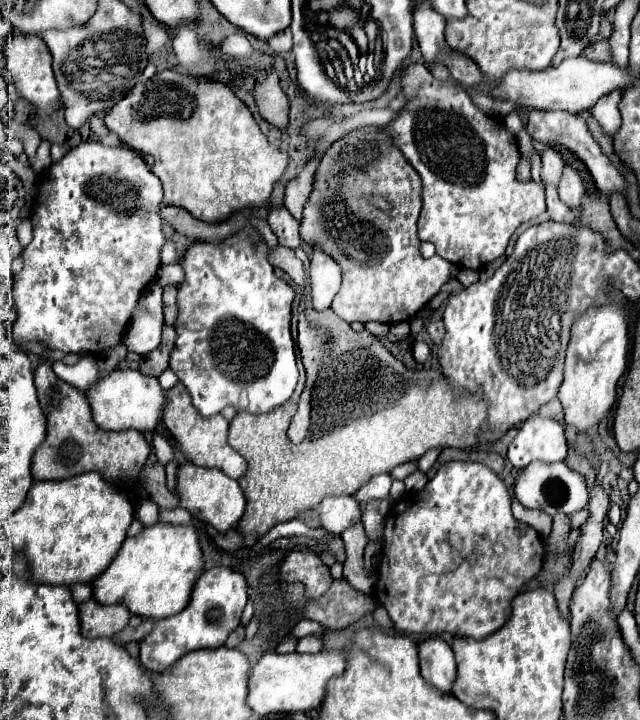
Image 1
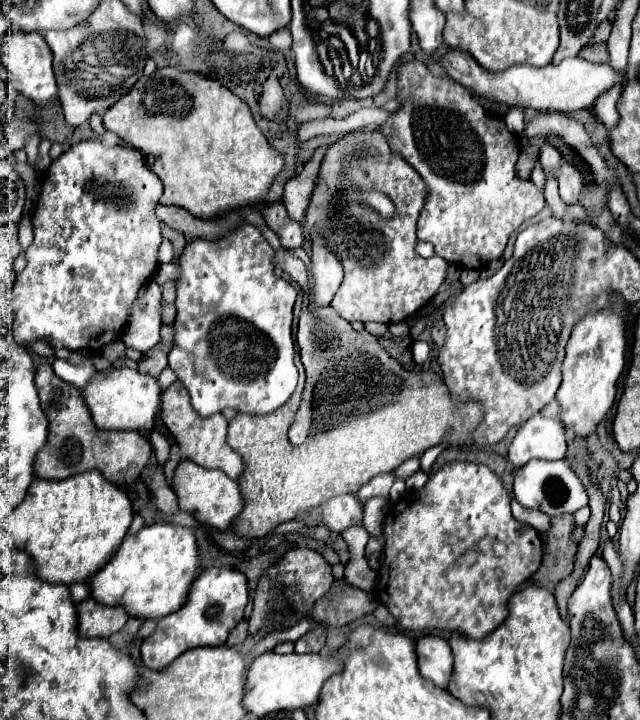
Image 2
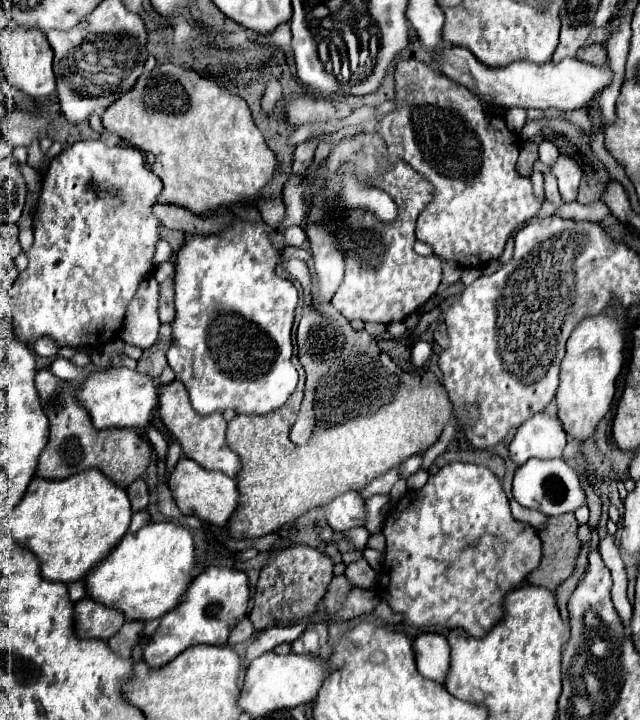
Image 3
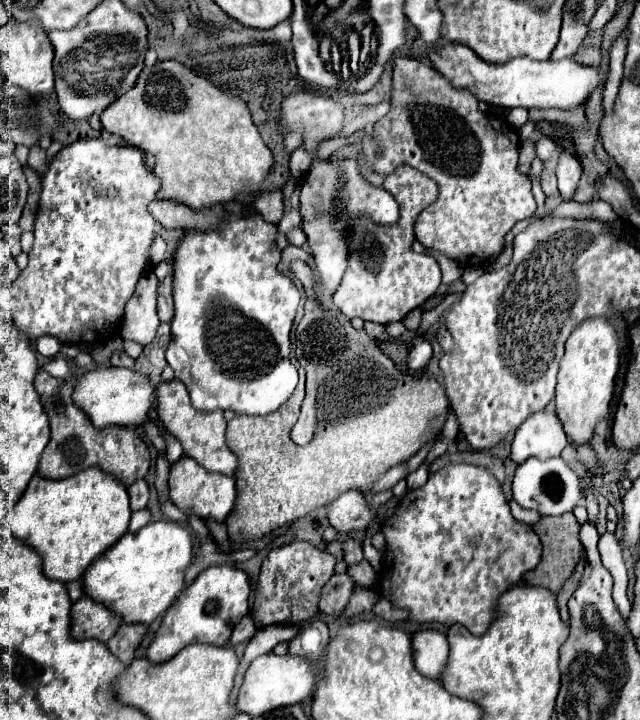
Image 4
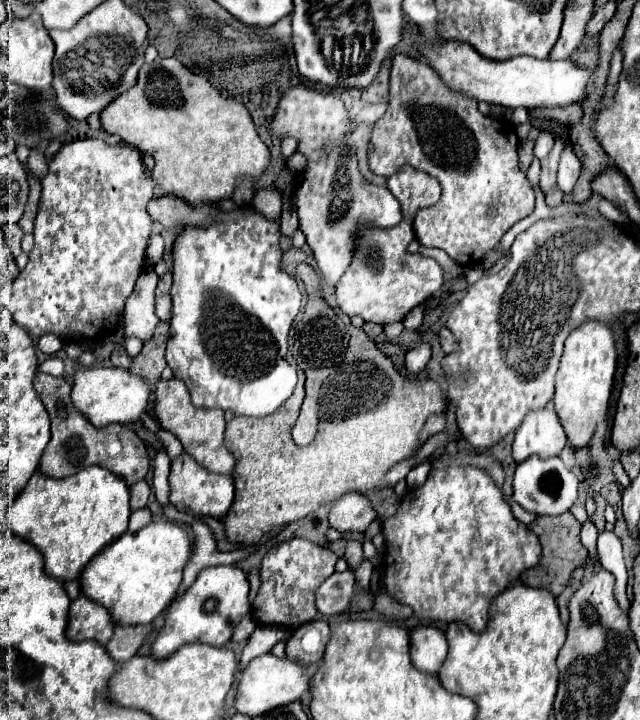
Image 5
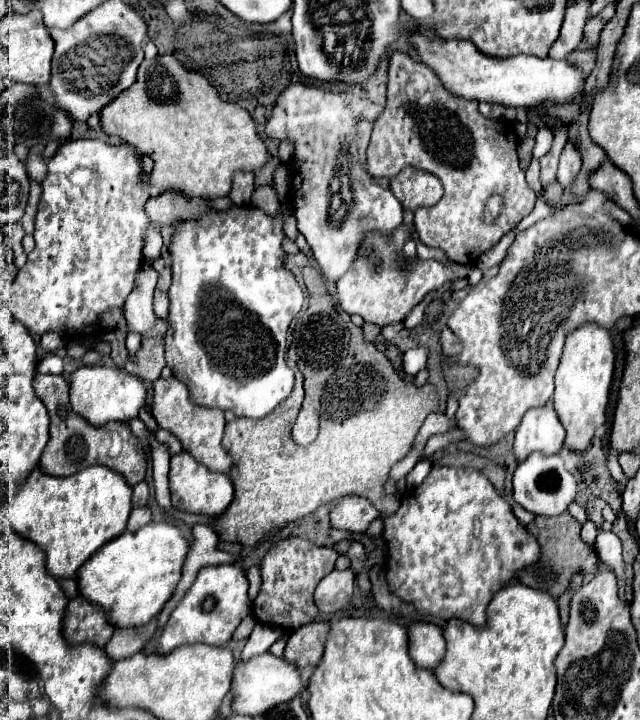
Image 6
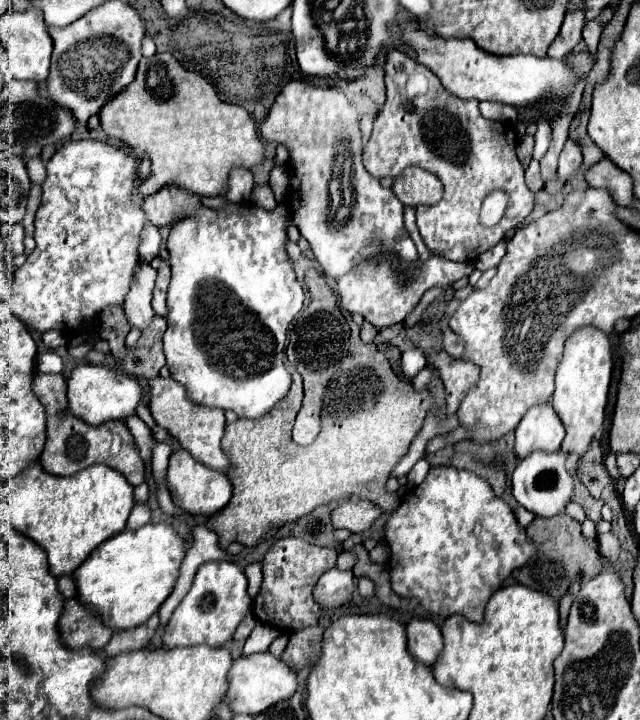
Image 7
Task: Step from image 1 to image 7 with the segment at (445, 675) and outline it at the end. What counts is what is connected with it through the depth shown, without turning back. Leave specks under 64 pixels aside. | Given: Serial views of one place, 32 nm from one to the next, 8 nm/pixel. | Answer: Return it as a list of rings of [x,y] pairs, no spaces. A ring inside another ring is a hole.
[[[414,618],[406,626],[406,634],[408,634],[408,650],[412,658],[424,666],[434,666],[444,648],[440,628],[430,620]]]

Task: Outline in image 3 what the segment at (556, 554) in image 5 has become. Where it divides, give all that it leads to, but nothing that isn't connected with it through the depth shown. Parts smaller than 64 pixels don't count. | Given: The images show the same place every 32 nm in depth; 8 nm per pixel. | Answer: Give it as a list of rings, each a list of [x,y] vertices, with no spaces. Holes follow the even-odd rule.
[[[562,514],[548,520],[548,526],[540,530],[542,538],[542,562],[528,576],[528,582],[534,586],[544,586],[556,590],[574,570],[576,556],[580,552],[580,540],[576,538],[578,522],[574,514]]]

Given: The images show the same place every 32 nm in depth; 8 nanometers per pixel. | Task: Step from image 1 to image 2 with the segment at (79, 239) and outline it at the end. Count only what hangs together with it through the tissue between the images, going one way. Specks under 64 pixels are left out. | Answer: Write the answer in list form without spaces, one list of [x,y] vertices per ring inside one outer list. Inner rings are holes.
[[[86,140],[68,148],[52,162],[32,214],[34,242],[24,252],[26,268],[18,276],[14,274],[8,290],[8,295],[12,291],[12,308],[7,302],[9,296],[4,296],[2,304],[16,316],[14,340],[18,344],[46,340],[52,348],[98,352],[120,338],[138,290],[158,268],[162,222],[156,216],[156,204],[160,204],[160,196],[160,178],[146,166],[144,156],[128,146],[106,148],[100,140]]]

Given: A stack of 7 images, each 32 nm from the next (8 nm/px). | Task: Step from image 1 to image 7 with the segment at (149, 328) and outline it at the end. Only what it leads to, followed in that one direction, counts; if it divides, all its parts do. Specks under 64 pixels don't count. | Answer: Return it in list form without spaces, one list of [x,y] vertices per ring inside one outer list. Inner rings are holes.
[[[142,262],[140,268],[136,268],[136,276],[132,280],[132,288],[124,302],[124,312],[132,328],[138,328],[140,332],[146,330],[154,318],[152,312],[152,290],[156,282],[156,270]]]

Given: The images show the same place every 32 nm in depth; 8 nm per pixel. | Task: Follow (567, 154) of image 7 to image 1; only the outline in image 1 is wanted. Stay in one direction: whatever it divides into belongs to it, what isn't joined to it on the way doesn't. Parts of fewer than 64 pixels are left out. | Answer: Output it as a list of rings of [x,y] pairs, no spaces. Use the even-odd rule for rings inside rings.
[[[570,166],[564,168],[564,176],[560,182],[560,200],[568,206],[568,208],[580,208],[582,206],[582,198],[586,194],[586,188],[582,184],[582,178],[578,176],[578,172]]]

